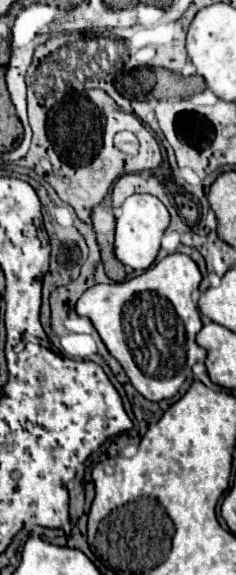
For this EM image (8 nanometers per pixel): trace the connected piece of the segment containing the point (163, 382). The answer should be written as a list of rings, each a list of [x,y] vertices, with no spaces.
[[[170,254],[150,266],[140,276],[124,282],[96,284],[76,302],[76,312],[90,318],[108,352],[120,362],[132,386],[148,400],[172,398],[182,382],[192,374],[192,366],[206,358],[194,336],[202,322],[192,300],[202,274],[186,254]]]

